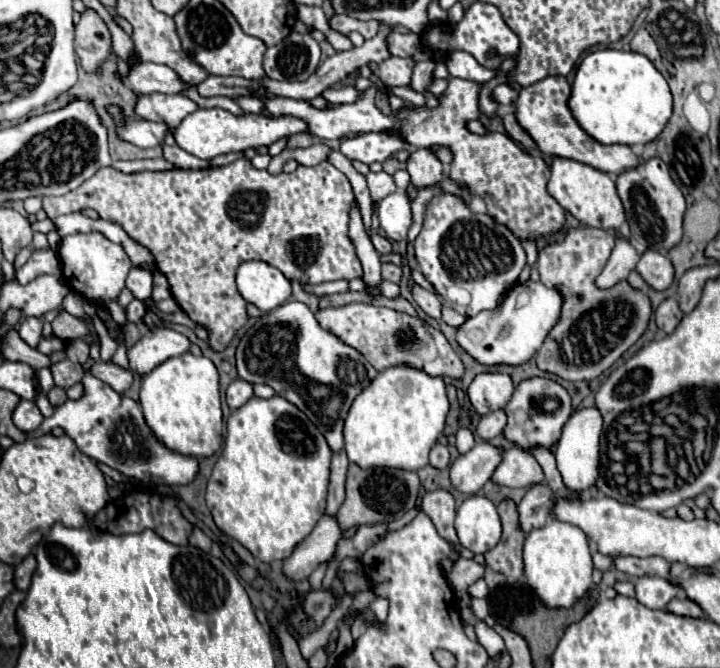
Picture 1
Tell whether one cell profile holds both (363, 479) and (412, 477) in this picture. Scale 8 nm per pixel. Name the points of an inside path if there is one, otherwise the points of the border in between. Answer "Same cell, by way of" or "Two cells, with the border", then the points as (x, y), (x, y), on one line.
Same cell, by way of (387, 492)

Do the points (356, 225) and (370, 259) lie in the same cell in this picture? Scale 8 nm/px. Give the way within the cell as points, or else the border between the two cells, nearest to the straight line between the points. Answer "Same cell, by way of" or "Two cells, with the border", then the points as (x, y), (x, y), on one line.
Same cell, by way of (362, 242)

